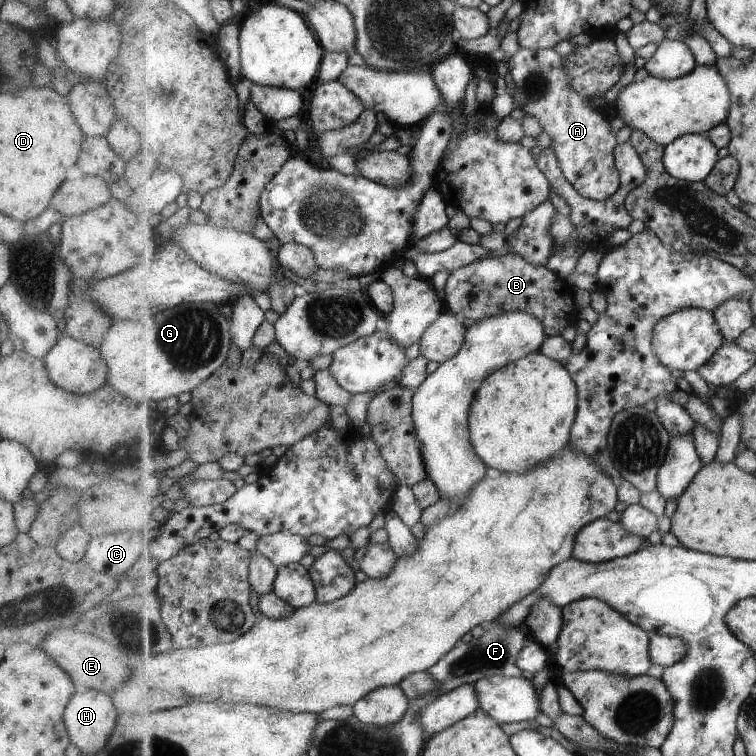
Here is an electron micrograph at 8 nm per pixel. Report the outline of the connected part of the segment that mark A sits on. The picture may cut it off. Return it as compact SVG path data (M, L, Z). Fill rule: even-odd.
M521 48L508 60L510 76L514 80L515 90L513 94L514 107L521 107L526 115L533 115L553 140L551 147L555 149L564 176L571 184L588 199L603 200L615 194L620 183L620 169L616 167L614 155L617 144L616 133L611 130L611 120L607 120L604 109L591 108L589 101L580 92L577 92L571 84L568 74L564 70L564 58L554 49Z

